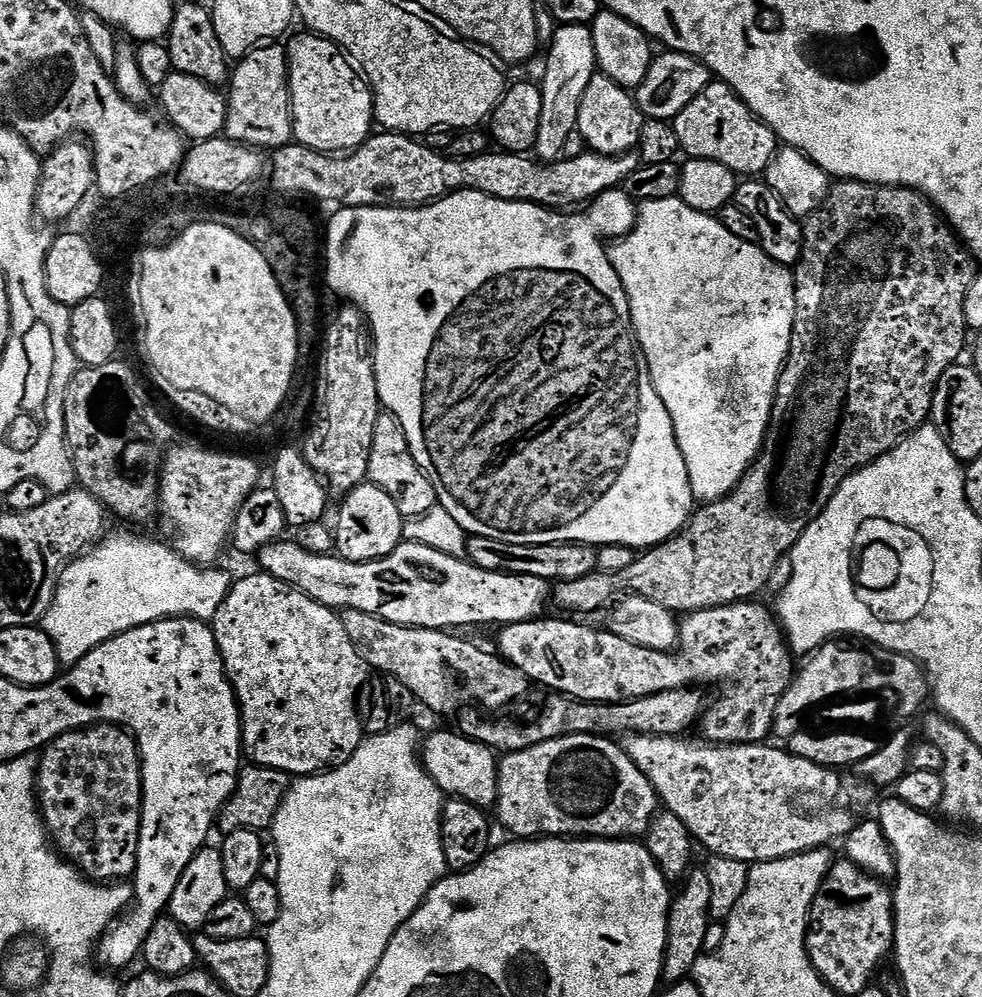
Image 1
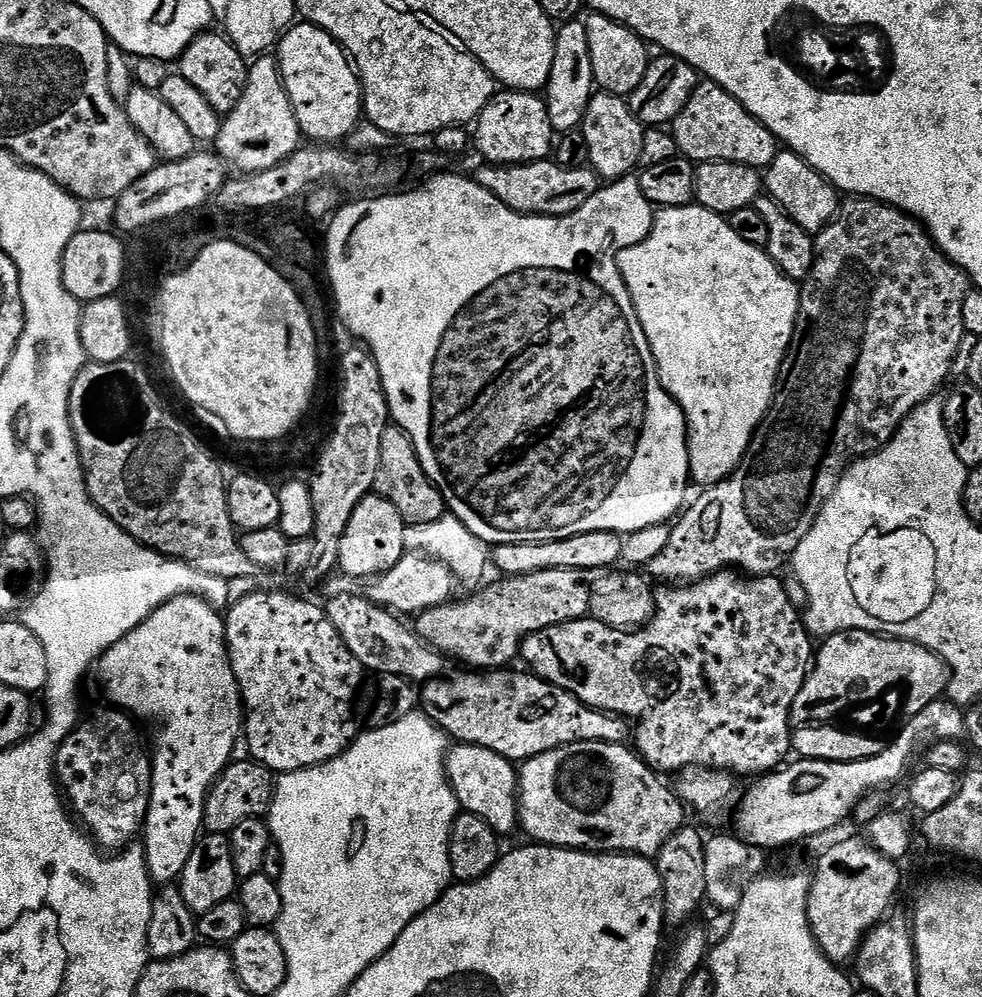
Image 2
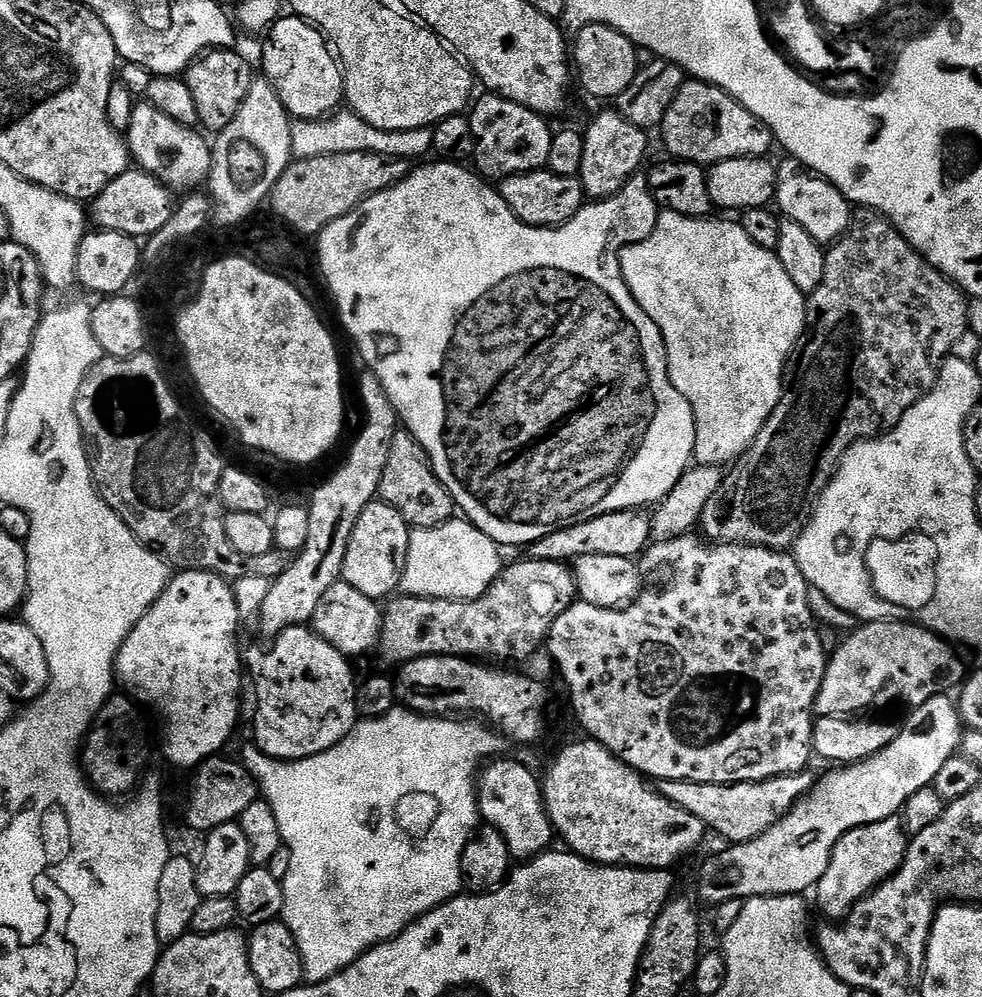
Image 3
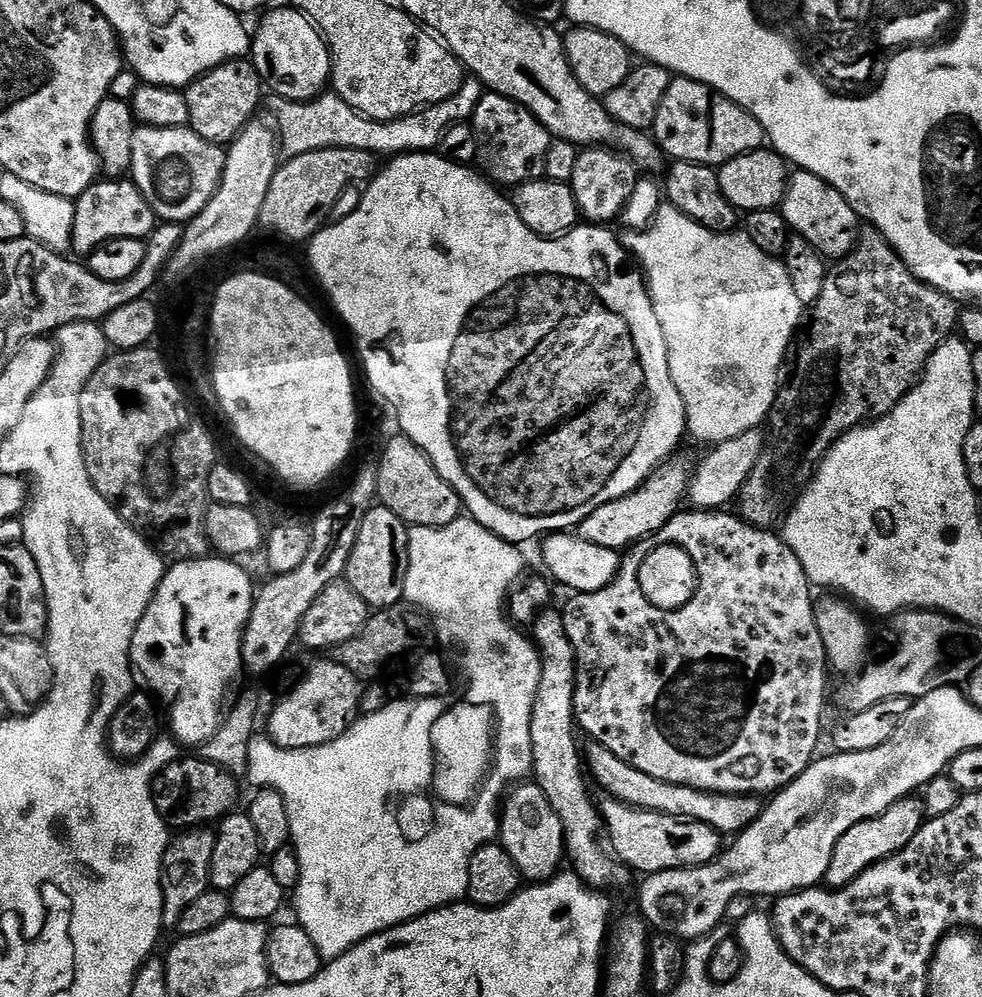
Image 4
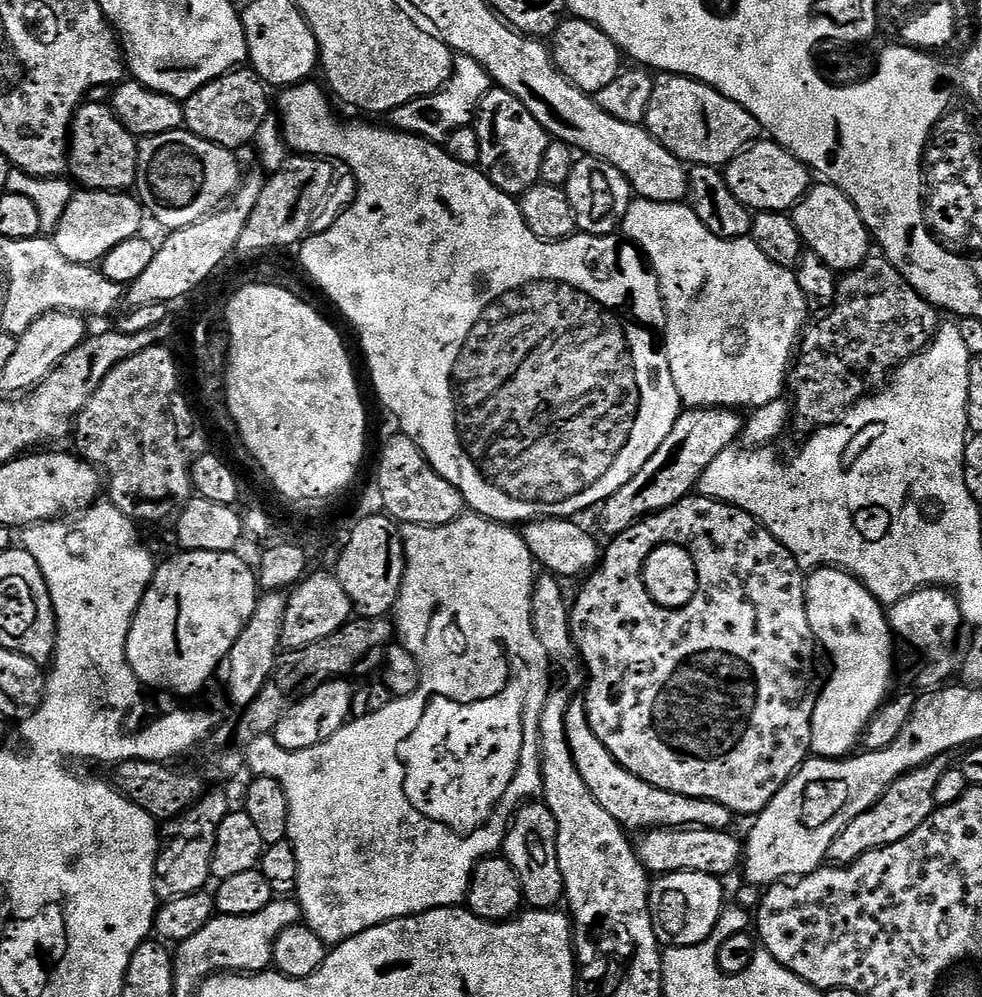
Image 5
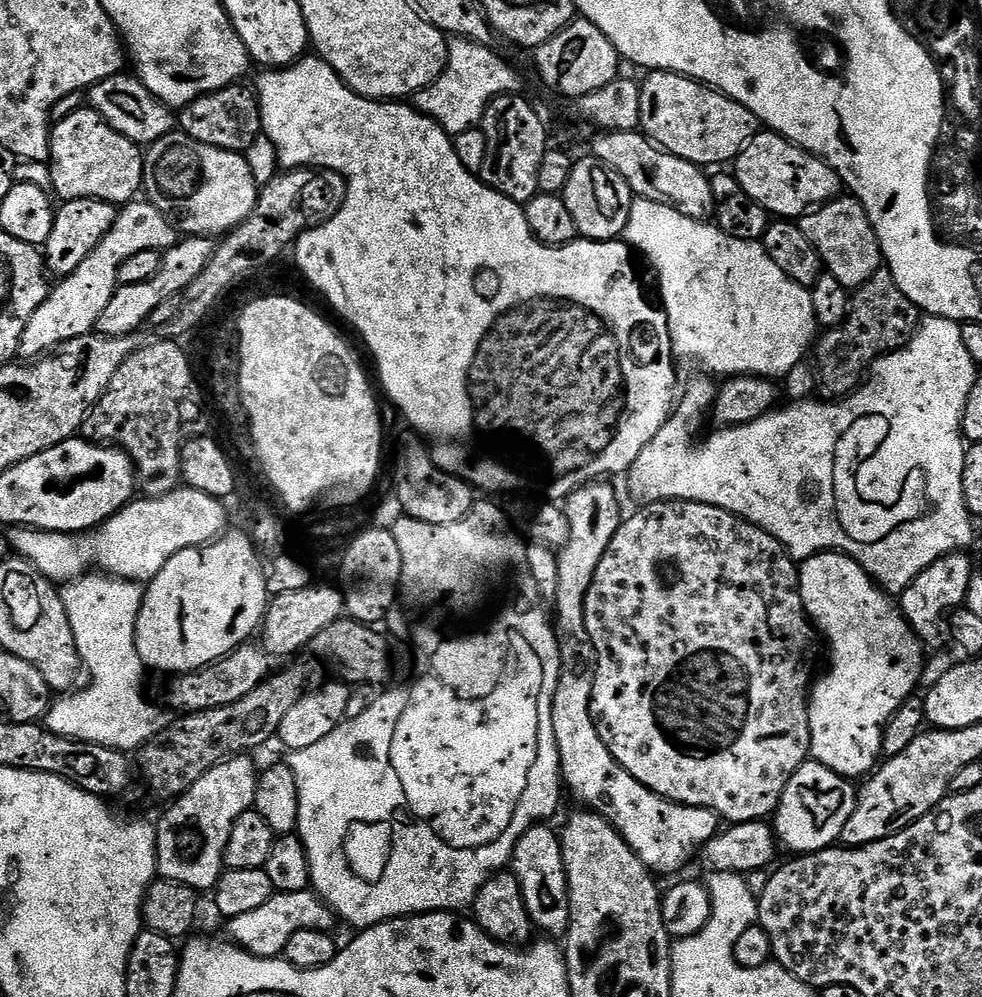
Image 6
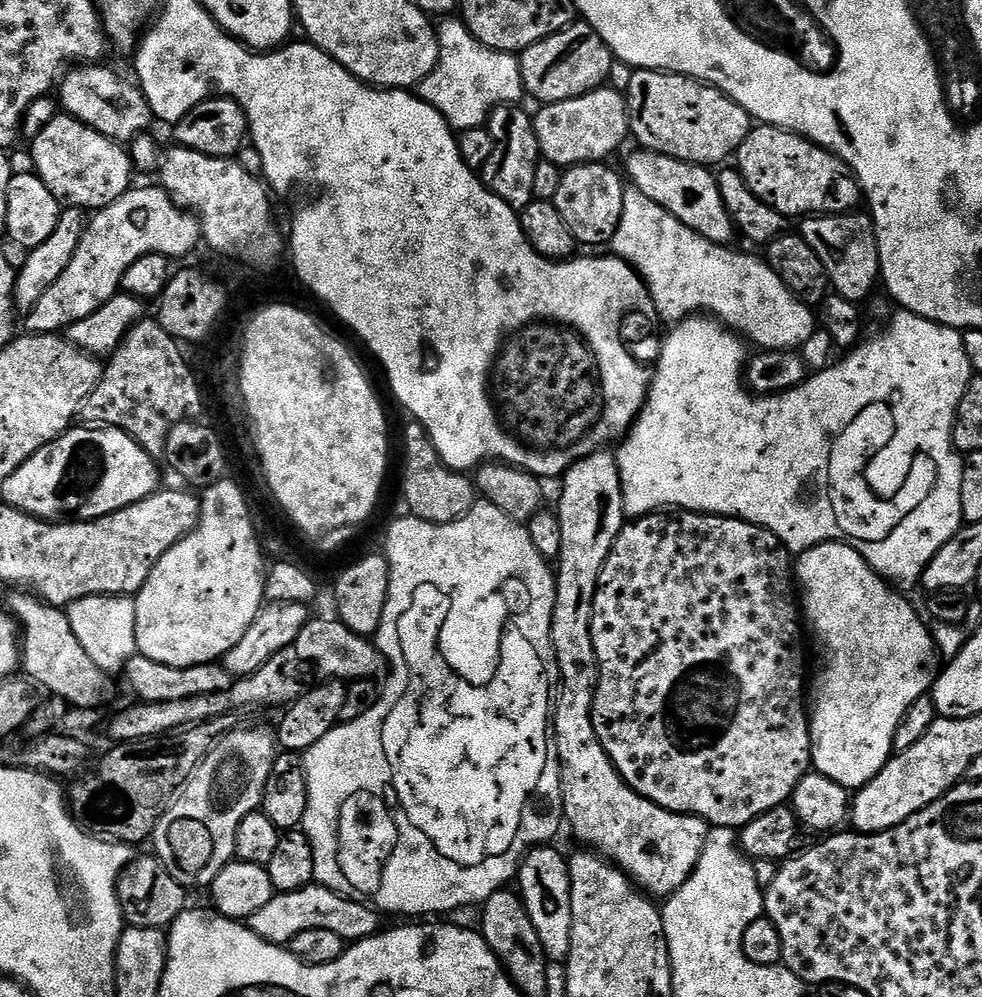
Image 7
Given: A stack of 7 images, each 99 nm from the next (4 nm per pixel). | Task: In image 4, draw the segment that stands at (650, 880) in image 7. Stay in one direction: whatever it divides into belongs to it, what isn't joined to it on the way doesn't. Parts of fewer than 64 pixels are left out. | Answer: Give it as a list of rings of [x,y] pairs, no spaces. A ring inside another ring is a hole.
[[[592,742],[586,748],[586,766],[591,777],[597,780],[608,791],[607,795],[623,804],[635,808],[645,808],[647,812],[661,812],[671,816],[681,816],[683,820],[706,822],[706,826],[716,828],[721,834],[739,834],[755,822],[762,811],[762,804],[755,796],[725,794],[723,792],[703,792],[697,788],[678,786],[670,782],[662,782],[658,778],[650,778],[642,774],[642,770],[634,770],[618,754],[610,754],[606,746]]]

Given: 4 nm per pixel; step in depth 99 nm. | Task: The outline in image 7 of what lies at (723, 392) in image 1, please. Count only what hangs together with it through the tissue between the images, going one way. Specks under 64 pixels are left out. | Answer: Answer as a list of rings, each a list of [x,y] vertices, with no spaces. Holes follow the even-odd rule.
[[[628,186],[624,189],[622,218],[614,238],[610,241],[610,248],[615,255],[639,272],[648,286],[661,321],[679,322],[690,316],[707,314],[720,323],[727,324],[745,341],[753,340],[757,349],[773,352],[799,349],[818,327],[813,309],[784,285],[782,278],[778,278],[778,274],[774,274],[774,270],[768,265],[767,259],[760,257],[759,260],[748,252],[735,252],[735,247],[715,244],[702,238],[702,234],[678,222],[674,214],[662,210],[658,202],[650,202],[650,198],[646,198],[646,194],[642,194],[642,190],[637,188]]]

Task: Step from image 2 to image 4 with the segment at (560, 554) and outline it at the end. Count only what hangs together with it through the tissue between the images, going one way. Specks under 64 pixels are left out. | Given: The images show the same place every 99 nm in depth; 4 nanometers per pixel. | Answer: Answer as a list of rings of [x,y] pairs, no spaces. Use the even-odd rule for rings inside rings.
[[[669,458],[644,481],[640,487],[630,494],[618,498],[614,502],[606,502],[606,506],[598,506],[594,514],[590,514],[578,526],[578,534],[586,542],[594,542],[596,546],[606,546],[617,550],[627,550],[639,540],[653,536],[670,518],[681,511],[688,495],[688,483],[693,476],[693,469],[684,460]]]

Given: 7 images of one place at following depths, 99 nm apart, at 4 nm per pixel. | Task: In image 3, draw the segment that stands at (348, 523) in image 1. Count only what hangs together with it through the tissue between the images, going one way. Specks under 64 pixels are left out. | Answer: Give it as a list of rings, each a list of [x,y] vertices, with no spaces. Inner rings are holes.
[[[373,502],[362,510],[350,546],[346,546],[346,562],[342,562],[342,579],[366,598],[380,602],[391,597],[400,588],[410,546],[410,529],[407,522],[388,504]]]

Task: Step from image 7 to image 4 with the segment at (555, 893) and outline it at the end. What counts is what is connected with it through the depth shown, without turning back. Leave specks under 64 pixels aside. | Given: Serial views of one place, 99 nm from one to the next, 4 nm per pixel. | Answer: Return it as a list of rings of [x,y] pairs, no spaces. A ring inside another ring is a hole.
[[[520,782],[507,793],[500,813],[499,843],[503,844],[516,864],[521,877],[528,882],[547,882],[561,871],[566,860],[564,831],[550,798],[542,794],[535,782]]]

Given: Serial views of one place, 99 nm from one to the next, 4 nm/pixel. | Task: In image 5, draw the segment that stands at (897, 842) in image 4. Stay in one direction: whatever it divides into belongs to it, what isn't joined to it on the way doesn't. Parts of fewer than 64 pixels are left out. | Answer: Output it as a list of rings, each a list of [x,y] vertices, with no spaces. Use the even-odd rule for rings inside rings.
[[[937,758],[922,768],[915,768],[913,772],[905,772],[903,776],[898,777],[888,787],[886,794],[882,794],[878,803],[870,806],[870,810],[858,814],[858,818],[850,821],[846,830],[842,830],[838,838],[834,838],[827,859],[833,860],[833,865],[836,866],[853,864],[855,860],[862,858],[862,854],[885,848],[894,842],[902,842],[902,838],[914,834],[914,830],[925,827],[931,821],[933,811],[937,807],[936,787],[945,767],[945,761]]]

